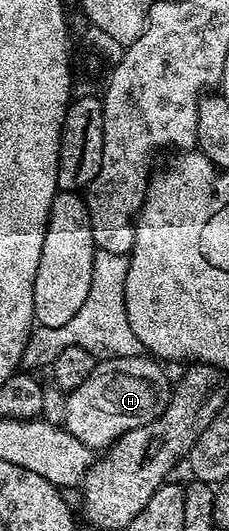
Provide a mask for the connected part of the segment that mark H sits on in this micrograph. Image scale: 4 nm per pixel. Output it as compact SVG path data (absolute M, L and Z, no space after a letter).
M146 355L99 360L92 375L80 387L69 390L64 428L89 449L102 451L118 441L120 435L152 423L168 407L172 392L171 378L166 378L161 367Z

